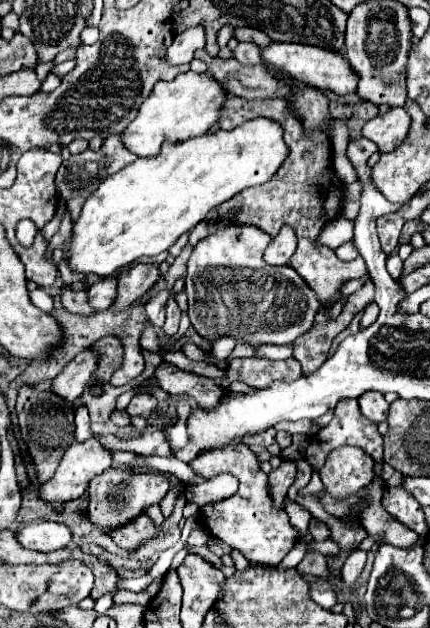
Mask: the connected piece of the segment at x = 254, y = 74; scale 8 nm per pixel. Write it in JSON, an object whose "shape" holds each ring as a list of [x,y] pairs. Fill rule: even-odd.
{"shape":[[[204,50],[196,52],[196,58],[204,60],[208,64],[208,70],[212,76],[216,76],[218,82],[224,82],[224,86],[242,98],[254,100],[254,98],[286,98],[290,94],[290,88],[280,80],[274,78],[262,64],[258,66],[244,66],[234,58],[212,58]]]}

